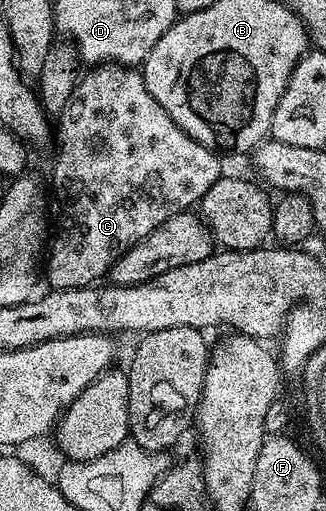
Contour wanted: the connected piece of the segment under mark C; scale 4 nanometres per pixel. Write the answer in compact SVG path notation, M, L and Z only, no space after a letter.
M101 63L87 71L89 73L85 77L83 74L77 80L76 88L70 95L65 109L58 116L58 122L60 122L60 154L57 155L56 166L52 169L53 175L56 176L56 230L54 228L51 230L50 240L52 239L52 242L49 245L47 242L46 245L46 259L48 255L47 288L49 290L78 289L91 286L97 280L95 277L99 273L100 276L105 274L119 254L126 249L131 249L143 237L153 233L162 223L166 223L166 219L195 206L222 175L220 161L216 158L219 156L206 146L199 145L192 136L177 127L174 119L170 119L168 112L154 99L154 95L150 95L150 91L144 82L144 74L139 68L129 67L124 63Z

